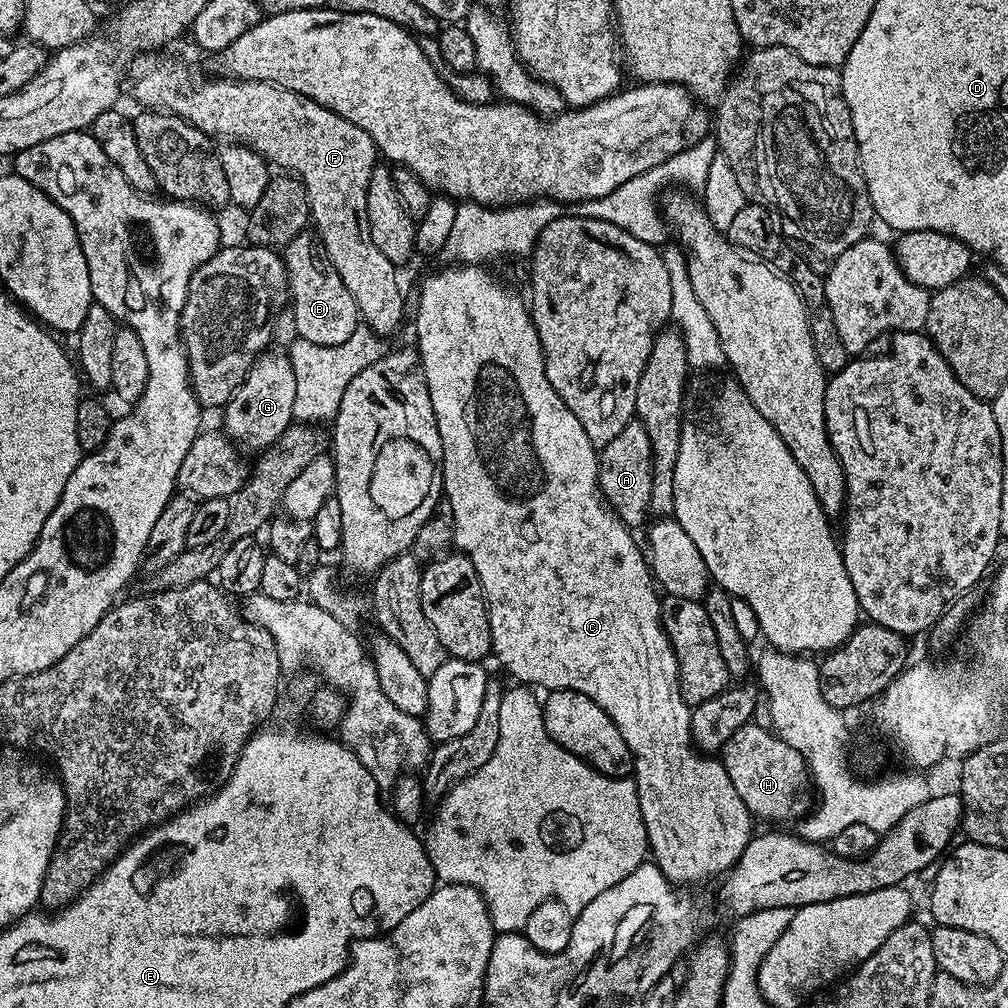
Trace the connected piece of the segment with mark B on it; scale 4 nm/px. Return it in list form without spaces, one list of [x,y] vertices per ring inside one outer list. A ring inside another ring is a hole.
[[[308,234],[295,236],[282,250],[284,268],[288,272],[288,291],[290,307],[294,314],[294,326],[298,326],[299,339],[314,342],[318,346],[338,346],[346,342],[346,338],[350,338],[350,334],[354,334],[356,329],[361,327],[360,311],[354,302],[354,294],[346,290],[346,286],[336,275],[326,271],[318,255],[317,245],[313,237],[309,236]]]

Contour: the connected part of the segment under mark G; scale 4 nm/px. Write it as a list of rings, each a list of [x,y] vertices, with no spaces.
[[[265,350],[250,366],[243,386],[224,405],[222,428],[228,439],[241,449],[263,450],[272,445],[294,423],[293,414],[294,366],[287,351]]]

